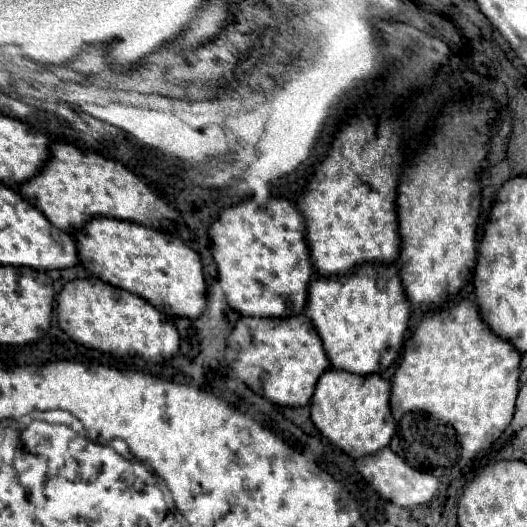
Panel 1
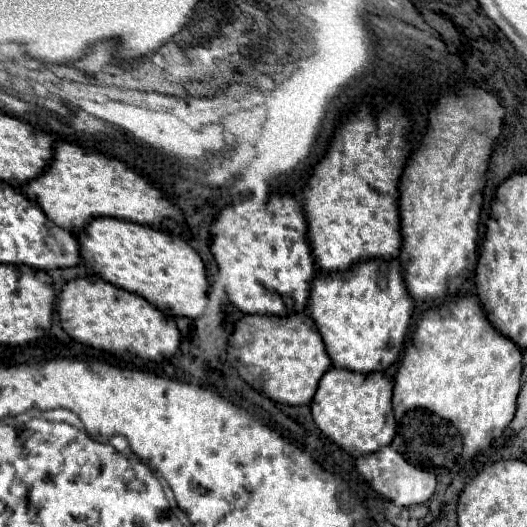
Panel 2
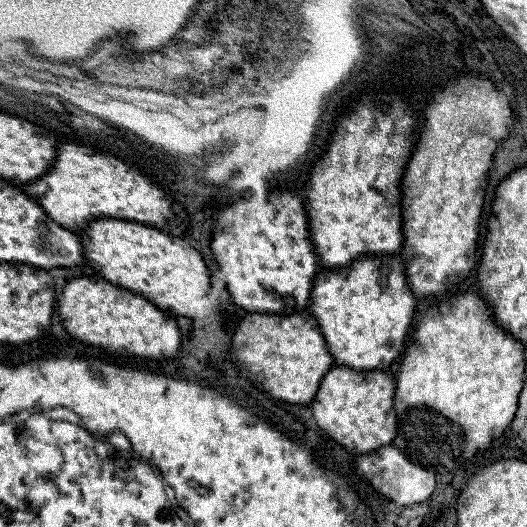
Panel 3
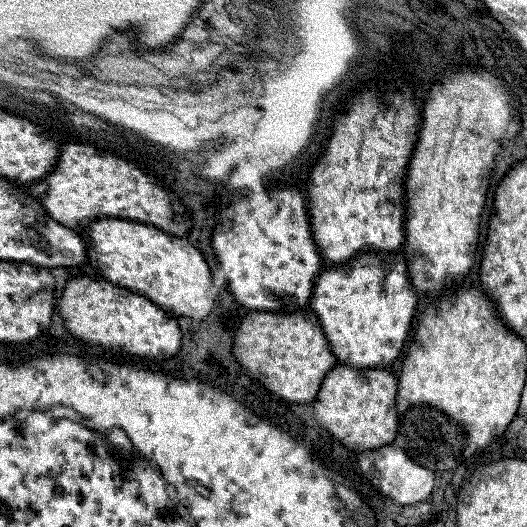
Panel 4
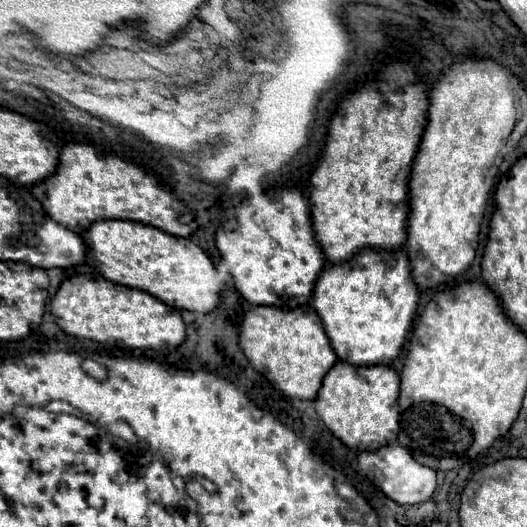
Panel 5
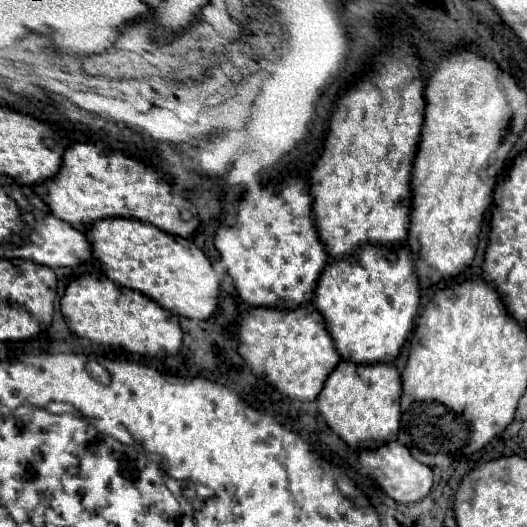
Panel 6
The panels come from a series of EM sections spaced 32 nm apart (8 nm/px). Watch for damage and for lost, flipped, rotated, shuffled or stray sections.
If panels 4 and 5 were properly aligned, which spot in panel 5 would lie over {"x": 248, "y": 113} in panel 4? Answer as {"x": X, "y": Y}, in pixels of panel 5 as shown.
{"x": 246, "y": 116}

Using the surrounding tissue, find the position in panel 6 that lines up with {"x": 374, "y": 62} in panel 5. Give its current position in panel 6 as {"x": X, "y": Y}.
{"x": 374, "y": 61}

